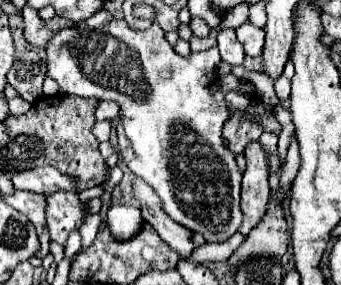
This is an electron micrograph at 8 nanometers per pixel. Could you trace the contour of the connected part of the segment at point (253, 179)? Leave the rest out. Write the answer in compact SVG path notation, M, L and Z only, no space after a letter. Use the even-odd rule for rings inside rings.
M251 142L245 150L245 160L247 160L247 170L243 174L243 184L241 184L241 208L243 208L243 224L239 226L239 232L247 236L251 228L255 228L261 218L267 212L269 204L269 170L265 164L263 148L259 142Z

